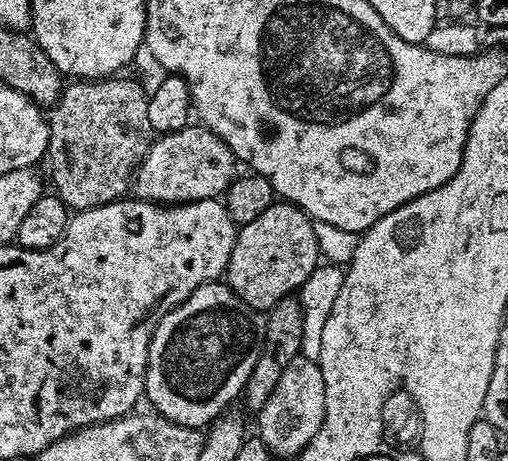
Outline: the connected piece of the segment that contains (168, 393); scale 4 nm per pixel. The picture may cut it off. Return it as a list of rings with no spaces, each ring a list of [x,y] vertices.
[[[222,281],[205,283],[196,288],[186,300],[174,307],[156,325],[146,362],[145,398],[157,414],[185,427],[205,428],[227,410],[237,395],[243,394],[252,365],[260,357],[266,332],[263,312],[250,307],[233,289]]]

